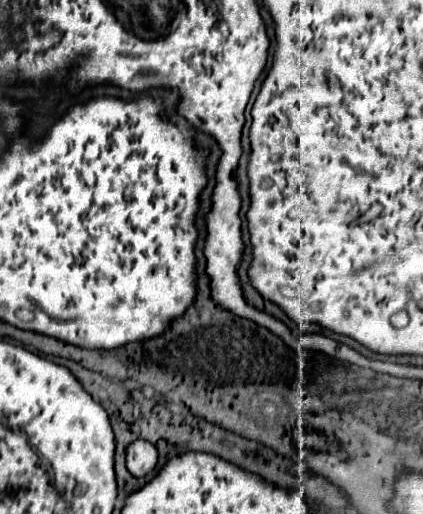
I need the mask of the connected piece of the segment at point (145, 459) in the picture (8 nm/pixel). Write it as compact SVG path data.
M138 438L126 448L126 468L132 476L146 476L156 466L156 460L158 452L146 440Z

